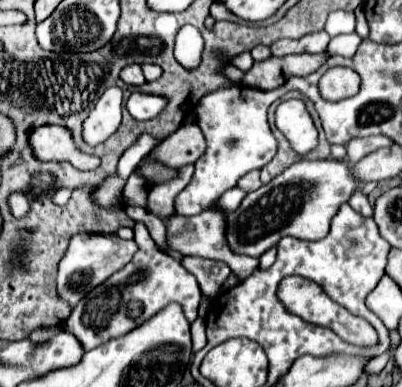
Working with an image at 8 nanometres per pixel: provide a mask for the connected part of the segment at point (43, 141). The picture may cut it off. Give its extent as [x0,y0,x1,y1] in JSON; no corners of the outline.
[28,126,100,170]

